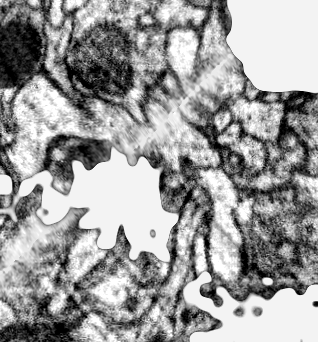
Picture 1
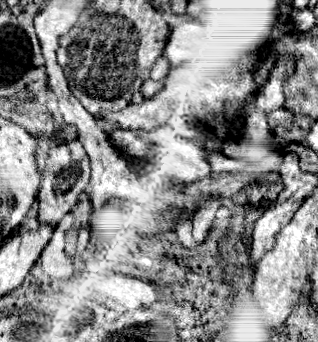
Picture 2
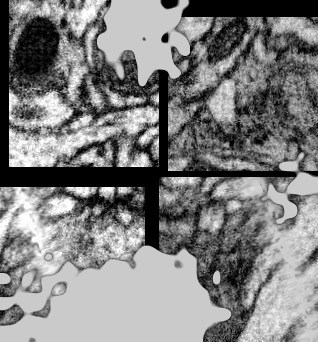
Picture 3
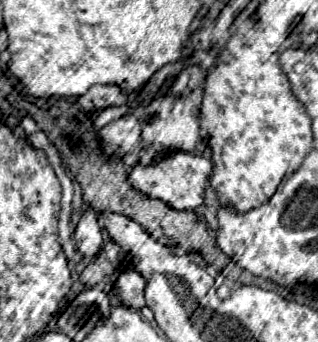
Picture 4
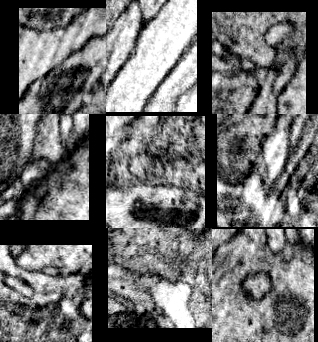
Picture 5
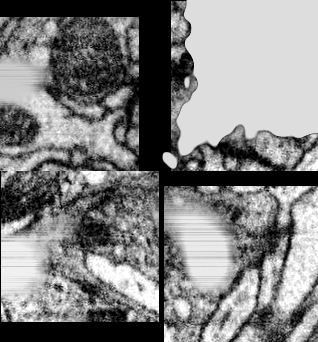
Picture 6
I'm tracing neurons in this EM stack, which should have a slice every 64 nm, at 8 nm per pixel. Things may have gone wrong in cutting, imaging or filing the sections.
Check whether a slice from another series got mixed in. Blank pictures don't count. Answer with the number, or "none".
4

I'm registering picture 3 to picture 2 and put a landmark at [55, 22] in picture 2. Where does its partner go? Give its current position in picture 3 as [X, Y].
[82, 20]

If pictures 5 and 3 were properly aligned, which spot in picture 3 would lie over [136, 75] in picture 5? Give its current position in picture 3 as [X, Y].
[261, 328]

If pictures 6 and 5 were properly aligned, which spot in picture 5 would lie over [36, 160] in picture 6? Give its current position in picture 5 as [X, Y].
[78, 36]

